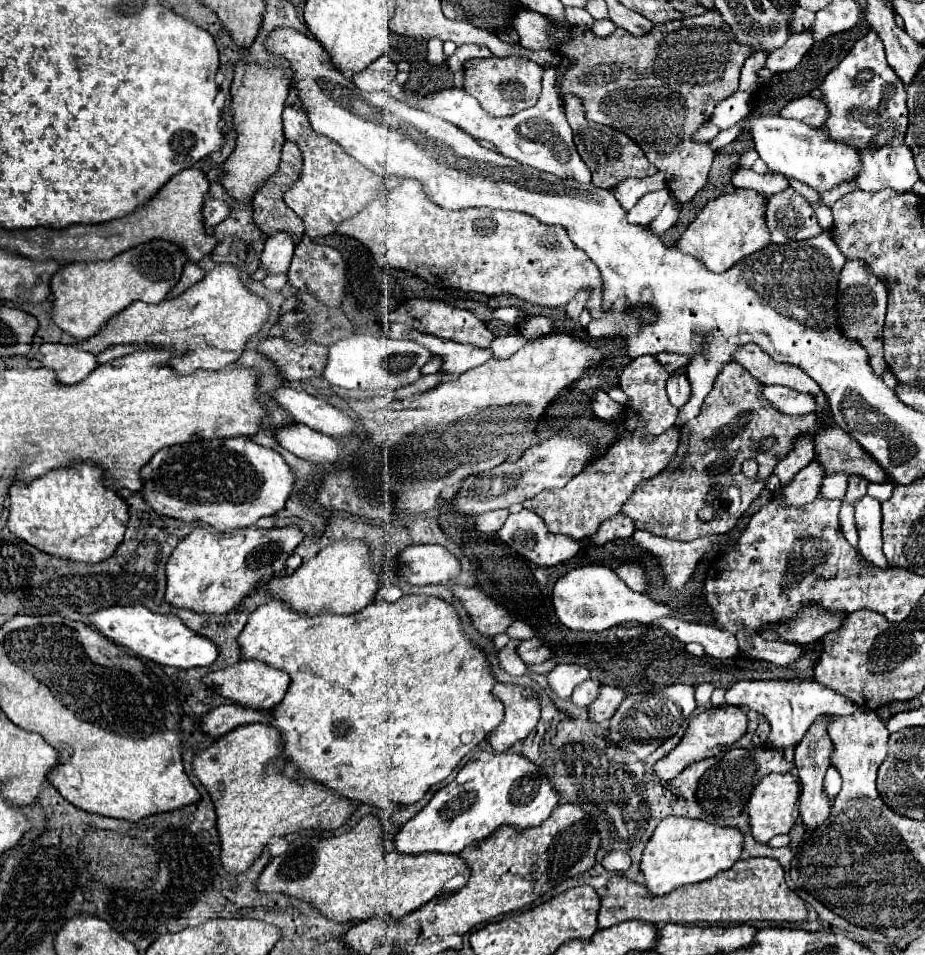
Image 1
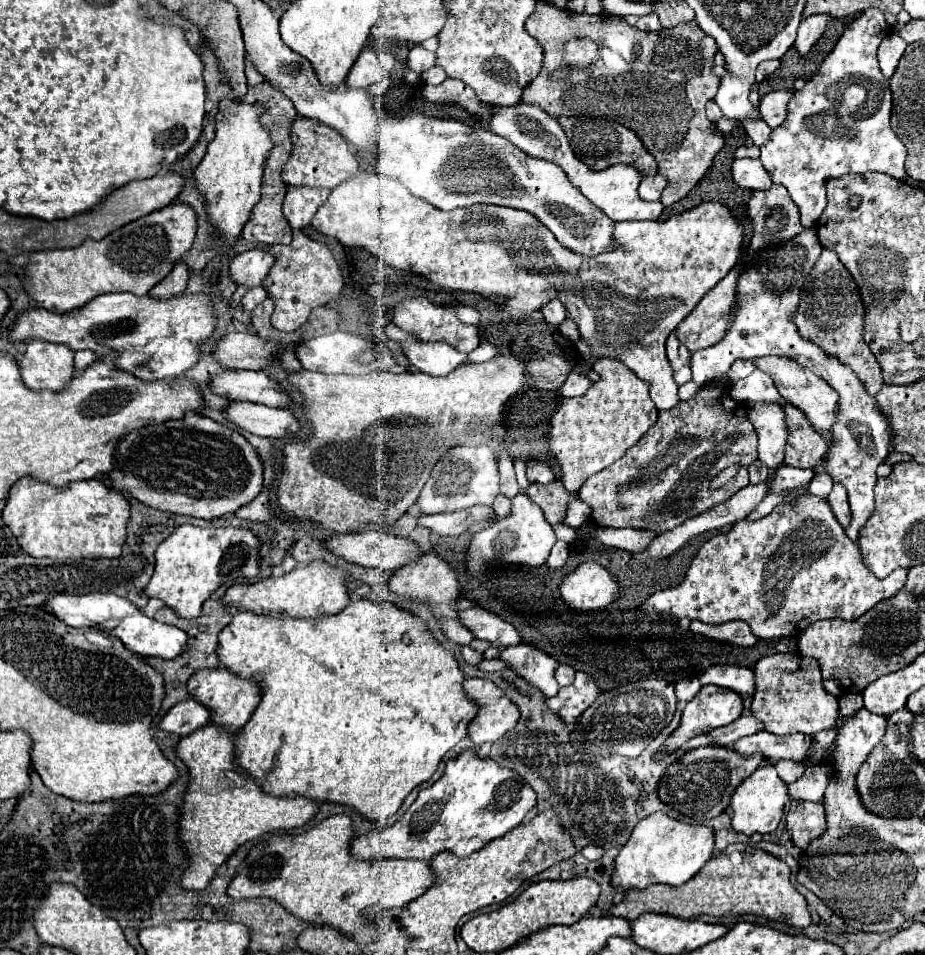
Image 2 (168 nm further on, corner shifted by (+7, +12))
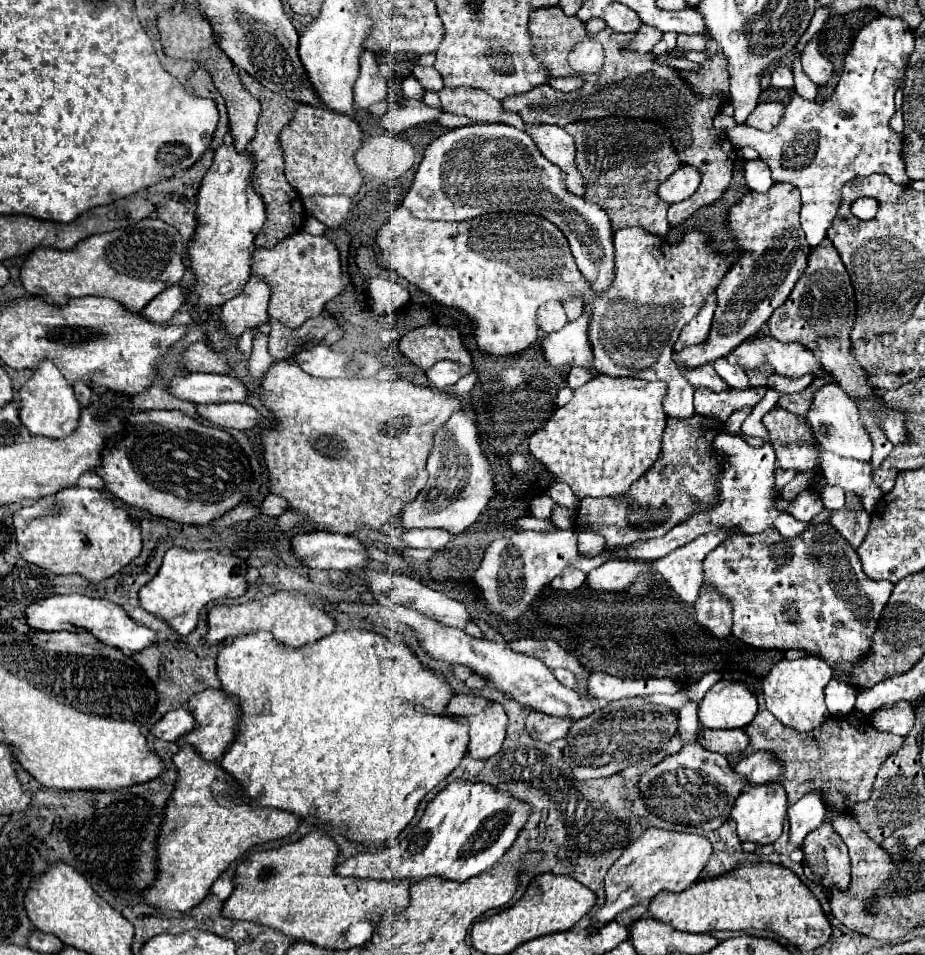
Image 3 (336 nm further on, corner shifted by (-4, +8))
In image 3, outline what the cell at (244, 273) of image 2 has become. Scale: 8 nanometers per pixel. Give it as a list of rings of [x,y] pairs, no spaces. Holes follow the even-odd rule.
[[[250,278],[238,298],[228,300],[220,312],[220,326],[226,328],[226,334],[236,340],[246,330],[256,330],[260,324],[268,322],[268,300],[270,290],[260,278]]]

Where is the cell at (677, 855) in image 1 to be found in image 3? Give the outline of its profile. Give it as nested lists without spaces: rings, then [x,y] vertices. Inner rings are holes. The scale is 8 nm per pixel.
[[[648,828],[638,840],[634,840],[622,856],[610,866],[604,878],[606,902],[602,908],[590,916],[590,930],[600,930],[604,924],[612,922],[616,914],[628,910],[630,906],[650,902],[658,892],[682,892],[692,886],[710,858],[710,842],[704,836],[668,832],[660,828]]]

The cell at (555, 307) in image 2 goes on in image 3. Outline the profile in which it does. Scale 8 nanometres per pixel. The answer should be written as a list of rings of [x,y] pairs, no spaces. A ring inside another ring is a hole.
[[[556,300],[546,302],[546,304],[540,306],[538,312],[536,312],[536,326],[538,326],[538,330],[544,332],[544,334],[560,330],[560,328],[566,324],[566,320],[568,320],[568,318],[566,318],[566,312],[564,312],[562,304],[556,302]]]

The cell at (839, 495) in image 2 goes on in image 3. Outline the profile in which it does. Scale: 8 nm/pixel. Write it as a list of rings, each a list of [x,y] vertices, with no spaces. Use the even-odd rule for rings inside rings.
[[[848,508],[842,510],[834,510],[832,518],[830,518],[830,526],[844,538],[850,542],[852,548],[858,548],[868,532],[870,526],[870,514],[866,510],[860,512],[852,512]]]

